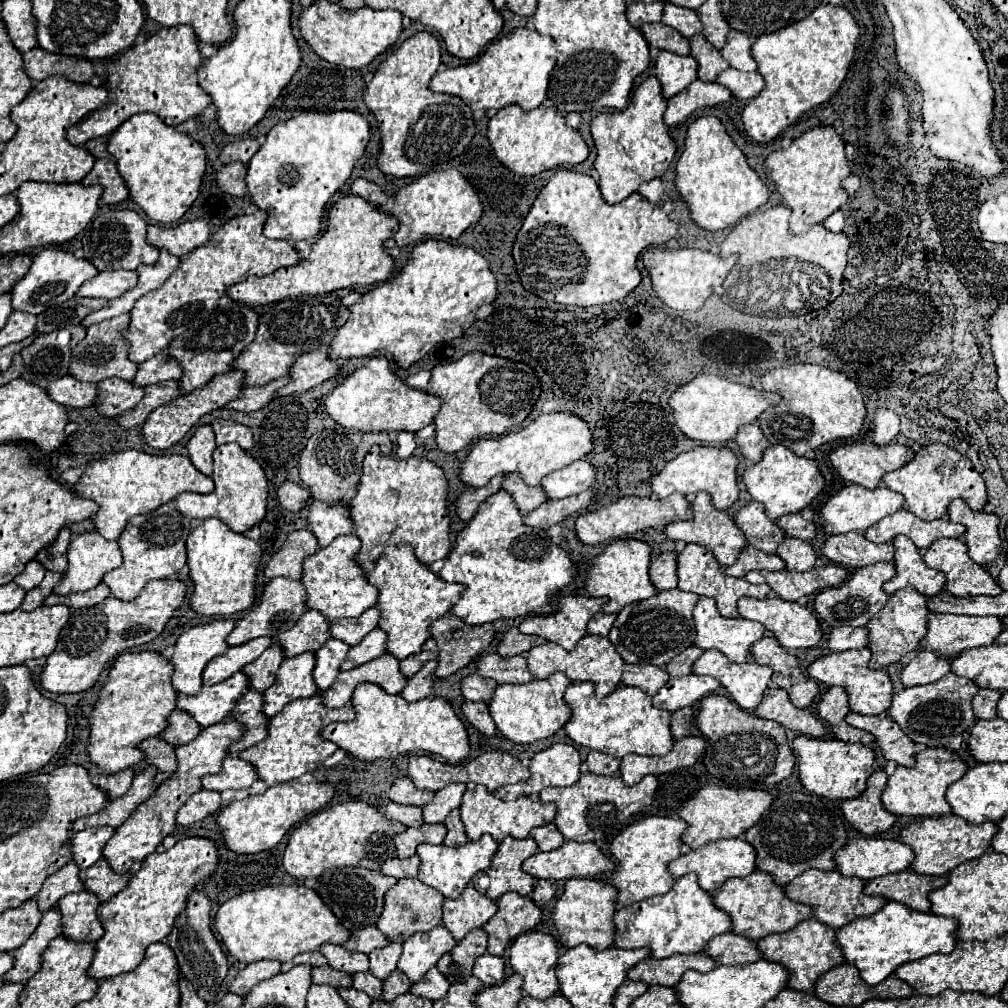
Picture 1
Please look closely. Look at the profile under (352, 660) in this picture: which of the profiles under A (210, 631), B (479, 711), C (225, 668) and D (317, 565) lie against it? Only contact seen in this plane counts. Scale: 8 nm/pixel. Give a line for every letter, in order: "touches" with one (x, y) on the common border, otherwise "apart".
A: apart
B: apart
C: apart
D: apart

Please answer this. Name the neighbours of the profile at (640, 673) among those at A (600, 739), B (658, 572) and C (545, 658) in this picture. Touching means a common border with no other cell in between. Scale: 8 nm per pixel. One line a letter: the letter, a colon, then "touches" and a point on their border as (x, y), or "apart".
A: touches (636, 687)
B: apart
C: touches (621, 673)

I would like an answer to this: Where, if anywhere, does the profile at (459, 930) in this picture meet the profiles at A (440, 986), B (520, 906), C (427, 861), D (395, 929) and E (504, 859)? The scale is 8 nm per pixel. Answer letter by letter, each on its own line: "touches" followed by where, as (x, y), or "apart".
A: apart
B: touches (493, 915)
C: touches (459, 894)
D: touches (441, 911)
E: touches (482, 893)

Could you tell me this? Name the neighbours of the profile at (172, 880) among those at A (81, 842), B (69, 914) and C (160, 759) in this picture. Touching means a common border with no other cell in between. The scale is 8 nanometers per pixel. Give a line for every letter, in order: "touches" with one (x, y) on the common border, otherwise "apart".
A: apart
B: touches (99, 923)
C: apart

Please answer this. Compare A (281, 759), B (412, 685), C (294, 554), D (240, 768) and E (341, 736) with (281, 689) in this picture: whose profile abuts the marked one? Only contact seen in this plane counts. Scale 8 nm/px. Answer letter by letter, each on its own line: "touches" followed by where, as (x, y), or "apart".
A: touches (291, 702)
B: apart
C: apart
D: apart
E: apart

